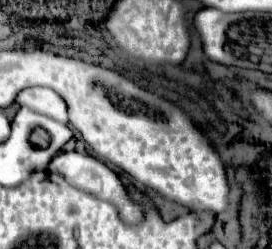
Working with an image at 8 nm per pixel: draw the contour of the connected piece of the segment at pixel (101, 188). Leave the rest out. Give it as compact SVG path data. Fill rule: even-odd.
M61 152L51 160L49 170L63 174L71 186L83 192L95 194L113 204L123 202L121 220L127 224L137 224L141 220L141 208L127 198L127 192L117 174L97 158L79 152Z

